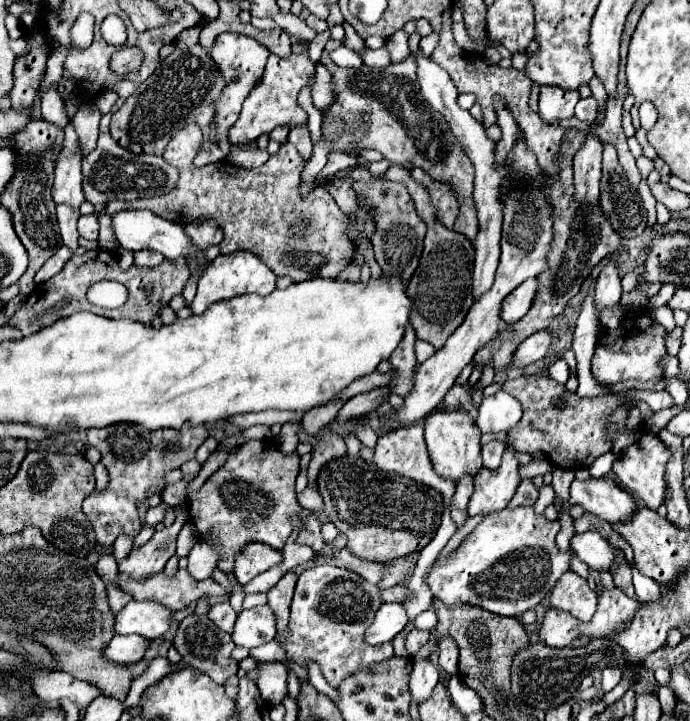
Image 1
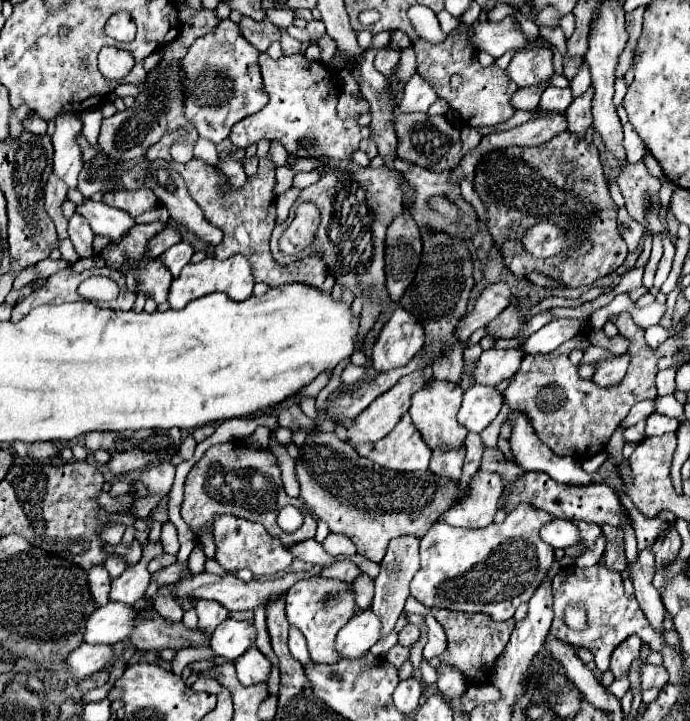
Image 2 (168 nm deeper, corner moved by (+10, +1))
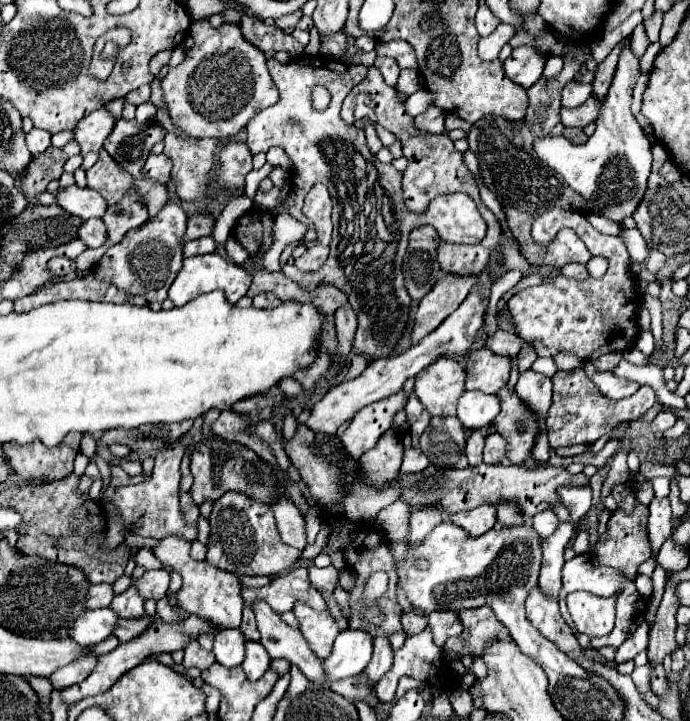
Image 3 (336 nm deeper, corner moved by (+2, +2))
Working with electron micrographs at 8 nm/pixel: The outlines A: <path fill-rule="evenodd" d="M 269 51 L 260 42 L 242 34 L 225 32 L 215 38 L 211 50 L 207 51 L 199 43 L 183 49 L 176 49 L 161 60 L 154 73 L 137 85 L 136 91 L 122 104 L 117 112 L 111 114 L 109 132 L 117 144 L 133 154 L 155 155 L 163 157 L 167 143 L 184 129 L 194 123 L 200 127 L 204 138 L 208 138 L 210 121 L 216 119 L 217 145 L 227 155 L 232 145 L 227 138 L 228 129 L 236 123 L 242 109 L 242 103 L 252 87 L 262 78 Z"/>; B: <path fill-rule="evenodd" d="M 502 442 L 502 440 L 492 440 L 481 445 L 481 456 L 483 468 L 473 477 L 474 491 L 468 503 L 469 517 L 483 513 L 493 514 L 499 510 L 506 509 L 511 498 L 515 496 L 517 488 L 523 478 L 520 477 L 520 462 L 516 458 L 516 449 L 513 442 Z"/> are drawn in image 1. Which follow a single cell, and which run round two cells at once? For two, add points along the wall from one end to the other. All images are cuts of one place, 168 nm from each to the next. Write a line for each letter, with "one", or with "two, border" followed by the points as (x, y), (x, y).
A: two, border (209, 51), (209, 55), (225, 80), (225, 85), (214, 105), (215, 116)
B: two, border (507, 445), (500, 458), (500, 463), (495, 468), (483, 467)

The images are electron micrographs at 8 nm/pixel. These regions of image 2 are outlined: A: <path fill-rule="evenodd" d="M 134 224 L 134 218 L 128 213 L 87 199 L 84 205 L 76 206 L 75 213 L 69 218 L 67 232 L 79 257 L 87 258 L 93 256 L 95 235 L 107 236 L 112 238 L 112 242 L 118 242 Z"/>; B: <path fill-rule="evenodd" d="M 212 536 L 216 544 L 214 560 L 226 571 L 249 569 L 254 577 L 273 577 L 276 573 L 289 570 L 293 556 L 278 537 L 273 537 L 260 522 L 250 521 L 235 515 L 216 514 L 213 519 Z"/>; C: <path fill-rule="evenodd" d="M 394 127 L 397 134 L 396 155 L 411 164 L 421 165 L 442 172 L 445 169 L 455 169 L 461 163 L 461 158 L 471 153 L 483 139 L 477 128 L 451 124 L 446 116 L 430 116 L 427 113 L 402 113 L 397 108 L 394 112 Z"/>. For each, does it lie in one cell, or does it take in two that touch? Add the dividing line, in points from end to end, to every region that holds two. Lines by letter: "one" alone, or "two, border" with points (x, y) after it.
A: two, border (75, 213), (80, 215), (89, 224), (89, 227), (95, 234)
B: one
C: two, border (460, 127), (461, 149), (459, 155), (461, 157)

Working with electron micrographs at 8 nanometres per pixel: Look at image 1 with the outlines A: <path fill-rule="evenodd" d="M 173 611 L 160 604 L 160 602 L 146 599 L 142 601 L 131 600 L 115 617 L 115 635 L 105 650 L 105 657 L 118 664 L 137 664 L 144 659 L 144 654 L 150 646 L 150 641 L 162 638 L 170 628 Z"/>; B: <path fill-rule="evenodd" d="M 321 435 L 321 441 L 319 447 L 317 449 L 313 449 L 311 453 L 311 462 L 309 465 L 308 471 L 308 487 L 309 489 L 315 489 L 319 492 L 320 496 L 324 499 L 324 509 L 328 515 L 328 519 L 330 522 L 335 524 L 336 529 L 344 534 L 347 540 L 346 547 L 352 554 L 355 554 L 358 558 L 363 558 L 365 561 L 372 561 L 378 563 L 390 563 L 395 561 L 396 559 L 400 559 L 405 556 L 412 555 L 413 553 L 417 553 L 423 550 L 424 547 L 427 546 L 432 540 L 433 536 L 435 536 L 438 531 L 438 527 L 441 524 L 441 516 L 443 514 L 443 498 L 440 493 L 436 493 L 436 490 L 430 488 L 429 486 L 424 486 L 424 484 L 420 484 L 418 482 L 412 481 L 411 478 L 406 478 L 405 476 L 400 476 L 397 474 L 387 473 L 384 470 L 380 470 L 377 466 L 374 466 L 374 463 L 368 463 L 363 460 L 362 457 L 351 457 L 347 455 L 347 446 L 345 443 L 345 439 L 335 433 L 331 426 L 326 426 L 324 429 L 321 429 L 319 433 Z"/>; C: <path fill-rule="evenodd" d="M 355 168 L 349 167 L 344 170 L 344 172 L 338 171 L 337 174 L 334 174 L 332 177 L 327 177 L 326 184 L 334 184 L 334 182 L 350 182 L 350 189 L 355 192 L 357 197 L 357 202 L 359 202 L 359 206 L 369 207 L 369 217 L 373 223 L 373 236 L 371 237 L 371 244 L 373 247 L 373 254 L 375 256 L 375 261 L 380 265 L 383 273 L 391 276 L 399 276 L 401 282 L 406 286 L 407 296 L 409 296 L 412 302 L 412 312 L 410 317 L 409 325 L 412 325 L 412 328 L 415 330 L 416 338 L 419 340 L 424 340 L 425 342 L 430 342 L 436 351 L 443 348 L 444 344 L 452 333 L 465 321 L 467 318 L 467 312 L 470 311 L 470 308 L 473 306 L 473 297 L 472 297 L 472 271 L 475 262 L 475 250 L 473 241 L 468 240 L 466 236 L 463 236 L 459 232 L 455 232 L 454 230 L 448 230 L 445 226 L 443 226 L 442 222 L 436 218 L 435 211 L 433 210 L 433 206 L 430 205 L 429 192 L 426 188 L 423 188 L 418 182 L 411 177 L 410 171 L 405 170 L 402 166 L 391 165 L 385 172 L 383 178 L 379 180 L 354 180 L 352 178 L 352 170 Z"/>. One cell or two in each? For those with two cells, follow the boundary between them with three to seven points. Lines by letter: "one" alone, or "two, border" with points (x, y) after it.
A: two, border (115, 634), (138, 633), (149, 641)
B: two, border (346, 455), (332, 459), (319, 472), (317, 489)
C: two, border (383, 178), (400, 182), (406, 188), (417, 215), (426, 227), (417, 266), (406, 286)

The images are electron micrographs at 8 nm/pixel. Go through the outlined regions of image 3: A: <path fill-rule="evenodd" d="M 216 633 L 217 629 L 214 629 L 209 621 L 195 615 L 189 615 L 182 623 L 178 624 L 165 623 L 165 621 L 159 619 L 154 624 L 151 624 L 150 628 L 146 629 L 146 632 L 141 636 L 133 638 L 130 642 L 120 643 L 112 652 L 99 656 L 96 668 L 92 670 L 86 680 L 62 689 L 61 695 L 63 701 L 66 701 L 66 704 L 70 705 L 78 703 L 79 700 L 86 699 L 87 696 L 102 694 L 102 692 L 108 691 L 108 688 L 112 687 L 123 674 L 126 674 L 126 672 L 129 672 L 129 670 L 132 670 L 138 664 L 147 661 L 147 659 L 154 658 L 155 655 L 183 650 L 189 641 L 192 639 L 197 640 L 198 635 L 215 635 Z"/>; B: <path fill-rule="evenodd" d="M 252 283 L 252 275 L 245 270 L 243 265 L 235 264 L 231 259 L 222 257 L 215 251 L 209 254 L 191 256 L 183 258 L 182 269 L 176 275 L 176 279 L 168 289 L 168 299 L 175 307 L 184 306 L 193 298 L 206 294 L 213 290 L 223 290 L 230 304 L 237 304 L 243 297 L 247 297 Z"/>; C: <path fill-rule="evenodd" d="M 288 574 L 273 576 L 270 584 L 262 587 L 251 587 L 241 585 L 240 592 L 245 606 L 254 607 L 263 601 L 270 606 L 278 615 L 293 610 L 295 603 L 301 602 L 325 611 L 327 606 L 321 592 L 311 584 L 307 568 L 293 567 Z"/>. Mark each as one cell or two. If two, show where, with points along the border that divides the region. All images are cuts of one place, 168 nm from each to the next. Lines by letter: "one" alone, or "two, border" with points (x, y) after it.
A: one
B: one
C: one

